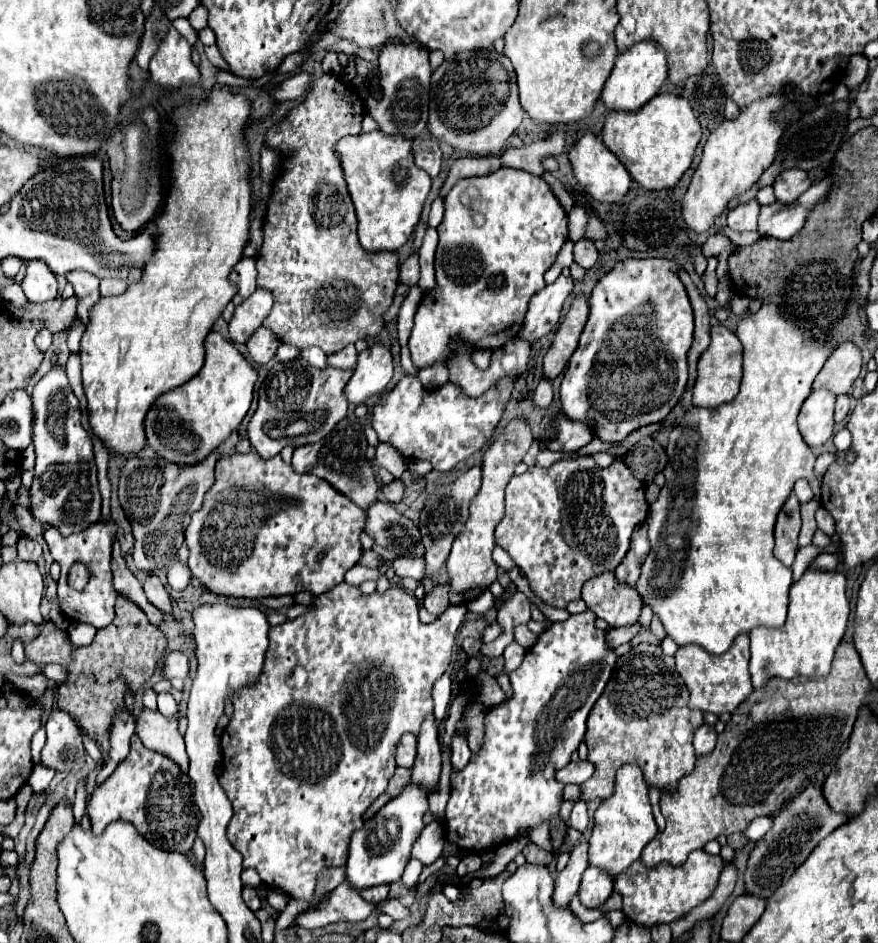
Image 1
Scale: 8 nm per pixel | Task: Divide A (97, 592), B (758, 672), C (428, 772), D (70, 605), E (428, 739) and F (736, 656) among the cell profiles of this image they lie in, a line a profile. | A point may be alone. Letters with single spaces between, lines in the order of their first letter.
A D
B
C E
F

